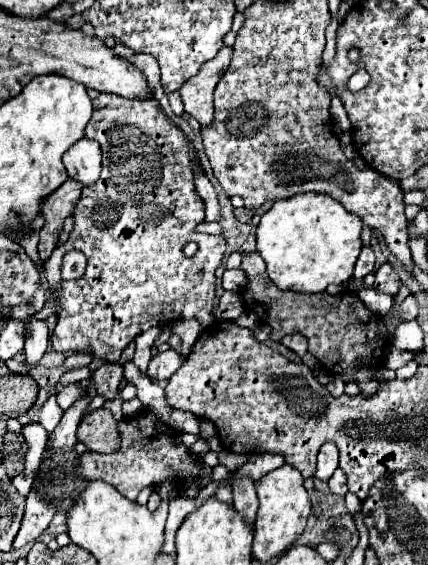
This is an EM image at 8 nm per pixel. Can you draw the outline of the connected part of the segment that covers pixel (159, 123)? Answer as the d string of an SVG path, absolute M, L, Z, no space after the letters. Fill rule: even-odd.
M100 93L94 99L94 115L86 127L86 137L96 139L102 147L102 173L94 185L82 189L68 241L56 247L50 259L44 261L46 279L60 307L50 341L54 351L90 351L98 359L116 363L124 347L150 327L164 327L190 317L196 317L202 327L214 323L214 273L226 253L226 239L222 235L204 235L196 231L196 225L204 221L204 201L194 185L194 161L190 159L194 145L186 133L172 123L154 97L126 99ZM188 241L198 243L194 257L184 257L182 253ZM70 249L80 249L88 265L80 279L64 281L60 277L60 265L64 253Z

